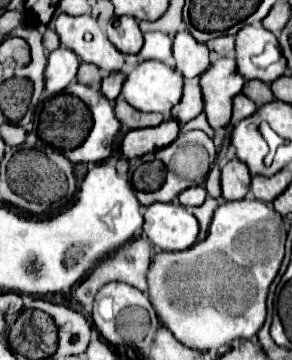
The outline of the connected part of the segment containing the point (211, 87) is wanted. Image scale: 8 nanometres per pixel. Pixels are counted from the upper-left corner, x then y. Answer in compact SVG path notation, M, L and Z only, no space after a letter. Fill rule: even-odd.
M221 58L207 72L201 74L201 90L205 100L205 114L209 126L219 132L231 120L233 98L241 94L245 78L237 72L235 60Z

